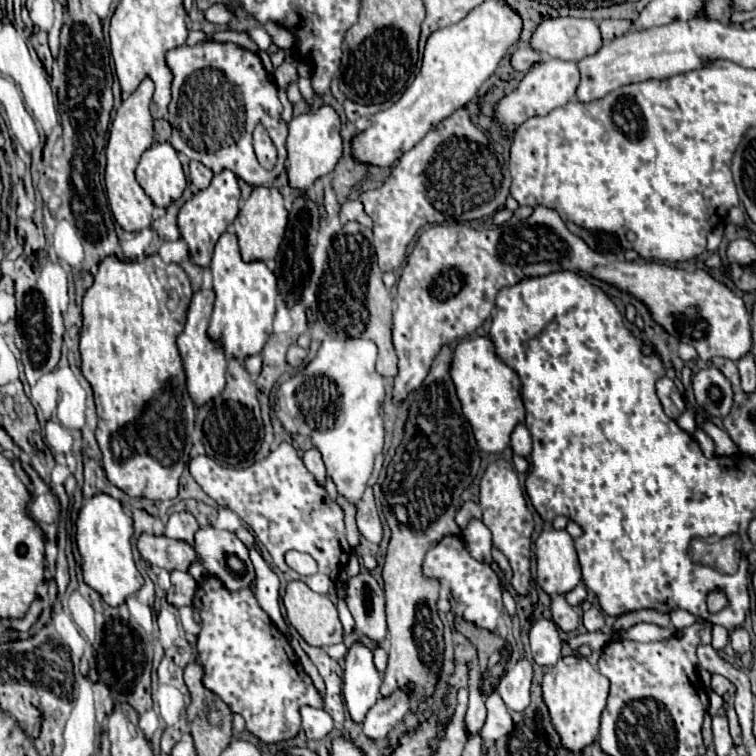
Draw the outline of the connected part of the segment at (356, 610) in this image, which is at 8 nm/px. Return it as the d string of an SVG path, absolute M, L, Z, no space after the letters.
M360 572L348 580L348 608L356 622L356 632L368 636L376 644L386 638L384 592L372 574Z

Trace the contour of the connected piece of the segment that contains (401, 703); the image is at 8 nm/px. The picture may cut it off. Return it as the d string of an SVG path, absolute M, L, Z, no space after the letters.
M396 690L390 696L380 696L376 706L370 708L362 724L364 734L372 740L382 740L386 734L404 718L410 710L412 694L406 690Z

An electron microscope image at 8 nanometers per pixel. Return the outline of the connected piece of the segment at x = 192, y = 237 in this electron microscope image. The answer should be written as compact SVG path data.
M222 170L220 174L214 174L208 188L194 194L178 212L178 226L182 232L182 238L190 246L190 256L196 264L208 266L212 260L214 244L216 240L226 232L228 224L236 218L240 212L240 184L238 176L230 170Z

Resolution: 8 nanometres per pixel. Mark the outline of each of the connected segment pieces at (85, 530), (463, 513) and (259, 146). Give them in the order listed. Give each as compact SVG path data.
M106 494L90 498L78 516L78 550L82 554L82 576L84 582L96 590L108 606L120 606L130 594L136 594L144 578L138 572L132 556L132 518L124 512L122 504Z
M464 502L462 508L456 512L456 524L458 524L458 528L460 528L460 536L462 536L464 528L468 526L468 522L474 520L474 518L476 518L476 520L482 518L480 506L478 506L476 502Z
M258 124L254 130L254 150L256 150L258 162L264 168L274 168L274 164L276 164L274 144L272 144L272 140L270 140L270 136L262 124Z

